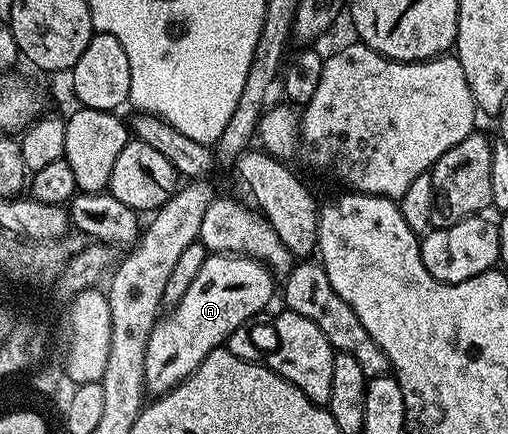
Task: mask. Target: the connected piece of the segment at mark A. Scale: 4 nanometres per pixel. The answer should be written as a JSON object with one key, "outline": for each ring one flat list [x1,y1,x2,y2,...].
{"outline":[[209,254,206,262,202,262,202,270,198,270,198,278,190,282,190,290,182,294,182,302,178,302,175,308,157,319,150,334,150,342,146,342,145,389,153,397,162,396,172,388,178,387,194,370,198,370,206,354,227,345,234,330,245,327,251,316,258,315,271,302,272,280,274,281,273,273,261,260,253,260,250,256,239,254]]}

